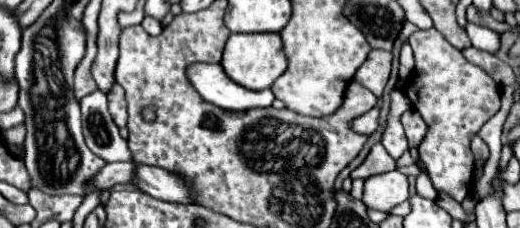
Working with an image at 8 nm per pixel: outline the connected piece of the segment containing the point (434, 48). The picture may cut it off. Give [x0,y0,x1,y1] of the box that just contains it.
[405,27,501,203]

